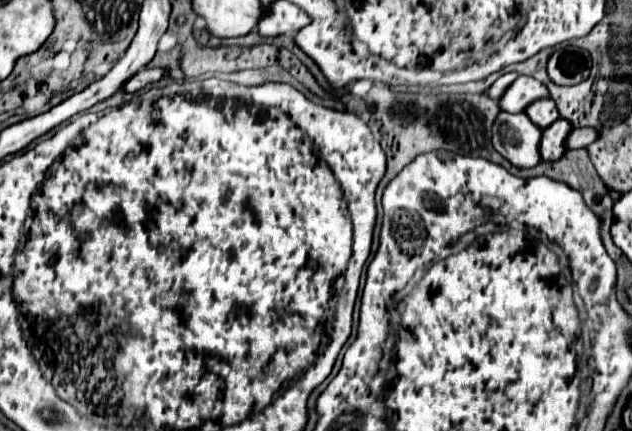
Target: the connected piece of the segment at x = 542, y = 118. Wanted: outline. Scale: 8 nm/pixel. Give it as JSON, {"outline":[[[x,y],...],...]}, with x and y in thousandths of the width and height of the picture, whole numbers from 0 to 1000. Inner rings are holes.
{"outline":[[[859,227],[859,232],[847,232],[840,237],[831,255],[828,255],[837,278],[853,292],[853,297],[866,297],[866,288],[878,283],[884,274],[884,260],[878,260],[878,241],[872,227]]]}

